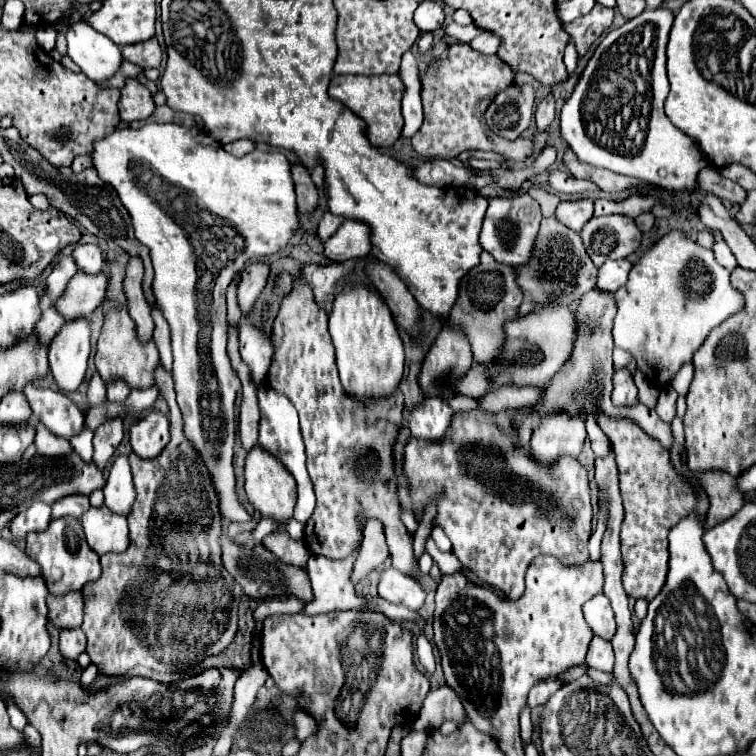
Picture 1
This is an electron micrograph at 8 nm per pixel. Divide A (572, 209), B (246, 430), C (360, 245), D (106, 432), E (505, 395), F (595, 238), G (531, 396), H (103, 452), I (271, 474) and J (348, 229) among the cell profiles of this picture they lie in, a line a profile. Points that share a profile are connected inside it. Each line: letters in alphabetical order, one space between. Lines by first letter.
A
B
C J
D H
E G
F
I

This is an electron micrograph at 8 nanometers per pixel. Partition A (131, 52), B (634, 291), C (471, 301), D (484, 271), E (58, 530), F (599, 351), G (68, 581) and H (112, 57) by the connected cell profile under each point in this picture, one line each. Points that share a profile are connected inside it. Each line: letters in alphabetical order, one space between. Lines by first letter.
A
B
C D
E G
F
H

